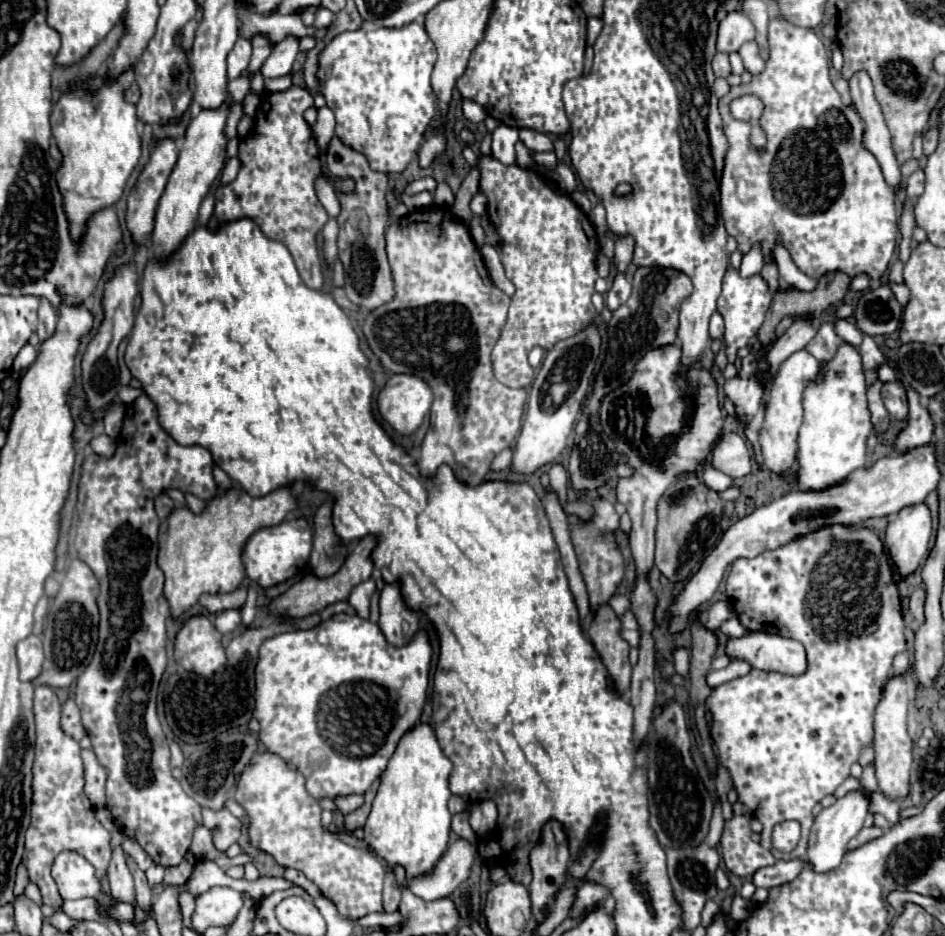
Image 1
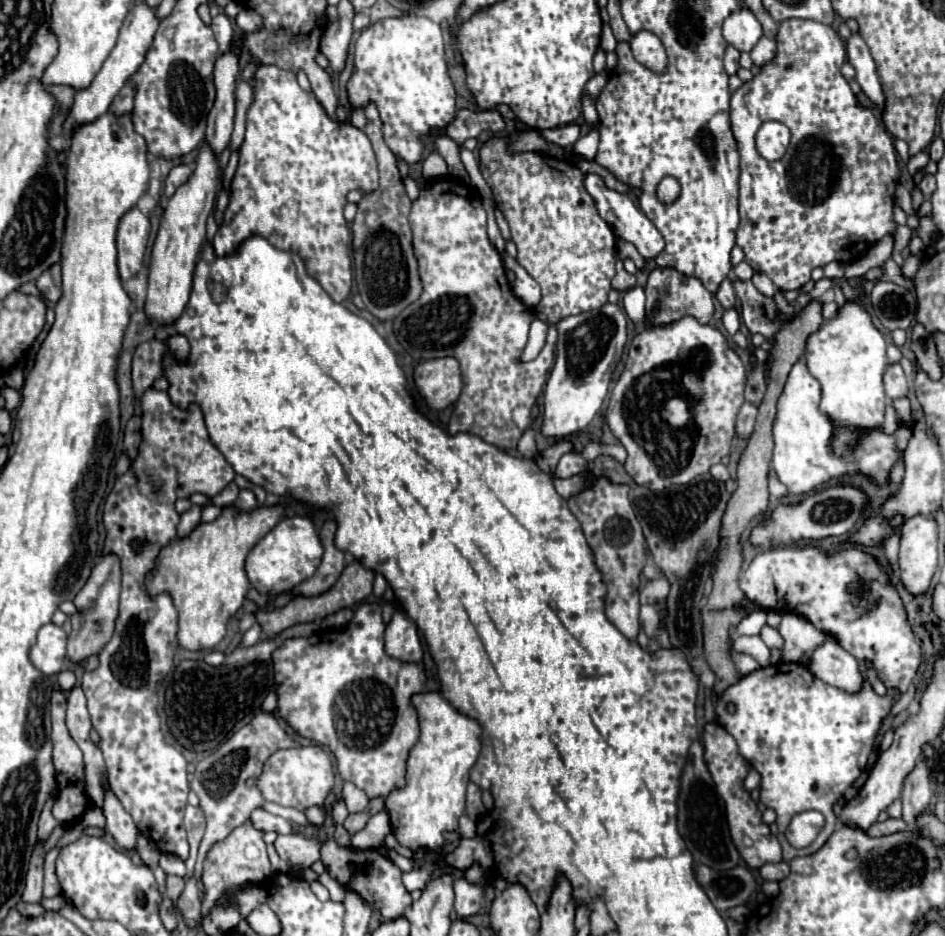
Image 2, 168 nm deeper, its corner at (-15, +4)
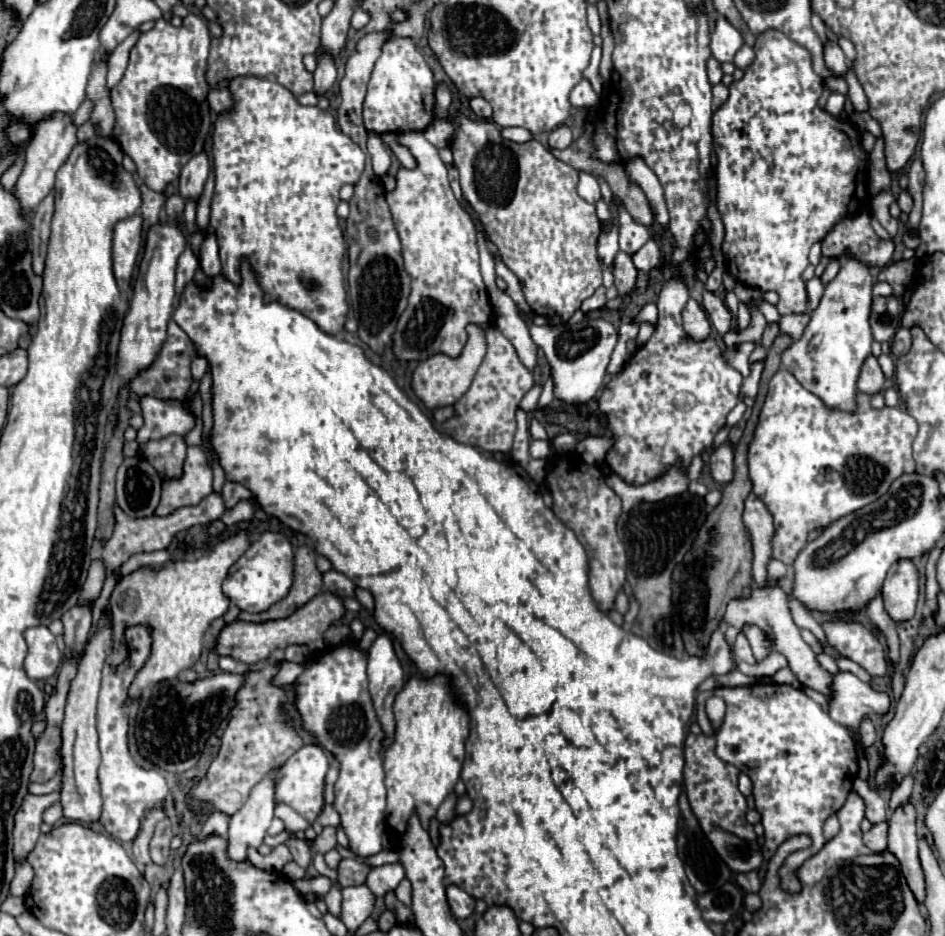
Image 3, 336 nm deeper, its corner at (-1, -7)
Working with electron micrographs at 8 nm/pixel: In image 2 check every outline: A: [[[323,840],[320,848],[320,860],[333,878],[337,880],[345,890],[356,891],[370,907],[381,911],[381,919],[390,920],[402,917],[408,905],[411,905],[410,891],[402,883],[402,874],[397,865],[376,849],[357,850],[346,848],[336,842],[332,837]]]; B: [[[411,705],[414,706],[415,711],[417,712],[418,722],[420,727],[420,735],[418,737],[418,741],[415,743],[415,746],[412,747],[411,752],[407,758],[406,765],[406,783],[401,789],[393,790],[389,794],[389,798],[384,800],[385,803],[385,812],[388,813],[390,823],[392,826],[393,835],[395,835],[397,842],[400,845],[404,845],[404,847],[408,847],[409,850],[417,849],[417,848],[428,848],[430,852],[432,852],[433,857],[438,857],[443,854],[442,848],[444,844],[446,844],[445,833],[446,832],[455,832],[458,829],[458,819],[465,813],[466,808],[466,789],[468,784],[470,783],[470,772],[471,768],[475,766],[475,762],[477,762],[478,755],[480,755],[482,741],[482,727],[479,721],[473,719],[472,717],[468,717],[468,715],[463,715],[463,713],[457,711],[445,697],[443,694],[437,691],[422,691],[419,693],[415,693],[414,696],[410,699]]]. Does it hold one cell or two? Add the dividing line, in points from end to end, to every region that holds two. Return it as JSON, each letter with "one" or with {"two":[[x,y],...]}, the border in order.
{"A":"one","B":"one"}

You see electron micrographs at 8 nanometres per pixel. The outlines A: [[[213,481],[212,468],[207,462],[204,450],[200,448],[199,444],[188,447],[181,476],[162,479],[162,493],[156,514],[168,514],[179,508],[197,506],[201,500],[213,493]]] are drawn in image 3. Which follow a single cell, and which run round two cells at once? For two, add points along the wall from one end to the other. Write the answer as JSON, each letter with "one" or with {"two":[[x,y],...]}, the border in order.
{"A":"one"}

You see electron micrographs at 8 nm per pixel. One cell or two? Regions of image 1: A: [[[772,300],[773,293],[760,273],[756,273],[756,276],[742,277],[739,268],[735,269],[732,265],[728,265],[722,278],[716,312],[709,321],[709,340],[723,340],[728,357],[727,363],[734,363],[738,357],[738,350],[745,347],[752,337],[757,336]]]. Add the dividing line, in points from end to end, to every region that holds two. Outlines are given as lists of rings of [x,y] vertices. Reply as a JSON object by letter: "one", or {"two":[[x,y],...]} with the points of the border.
{"A":{"two":[[716,312],[722,317],[724,325],[723,339]]}}

